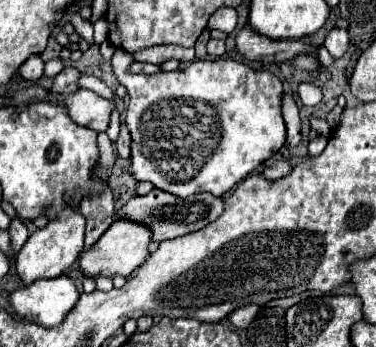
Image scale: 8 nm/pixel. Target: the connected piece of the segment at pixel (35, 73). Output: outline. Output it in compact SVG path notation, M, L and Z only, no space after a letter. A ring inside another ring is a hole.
M31 56L21 68L19 68L19 74L25 78L25 80L37 80L41 78L43 74L43 60L39 56Z

